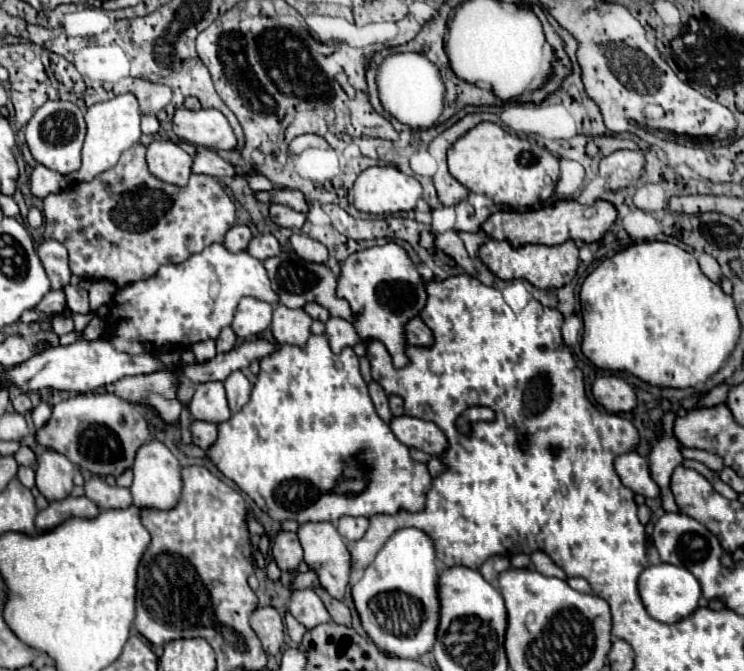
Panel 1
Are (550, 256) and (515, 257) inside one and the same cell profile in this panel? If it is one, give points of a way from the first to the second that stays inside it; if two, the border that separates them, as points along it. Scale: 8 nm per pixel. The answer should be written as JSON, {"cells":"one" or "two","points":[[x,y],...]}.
{"cells":"one","points":[[550,251]]}

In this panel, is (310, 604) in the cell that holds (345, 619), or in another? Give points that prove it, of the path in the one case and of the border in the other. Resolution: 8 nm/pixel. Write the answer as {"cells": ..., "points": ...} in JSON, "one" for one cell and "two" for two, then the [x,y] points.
{"cells":"two","points":[[316,590],[317,595],[319,595],[321,601],[323,601],[323,603],[325,604],[327,611],[329,611],[329,613],[331,614],[333,622]]}

